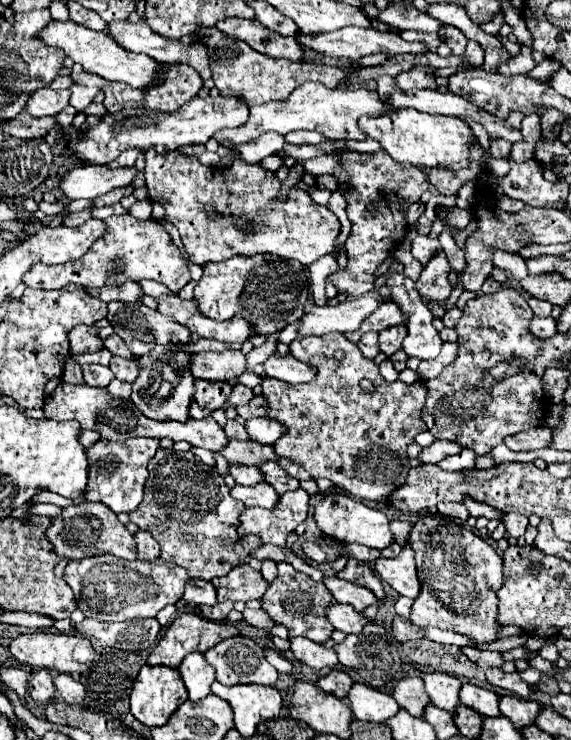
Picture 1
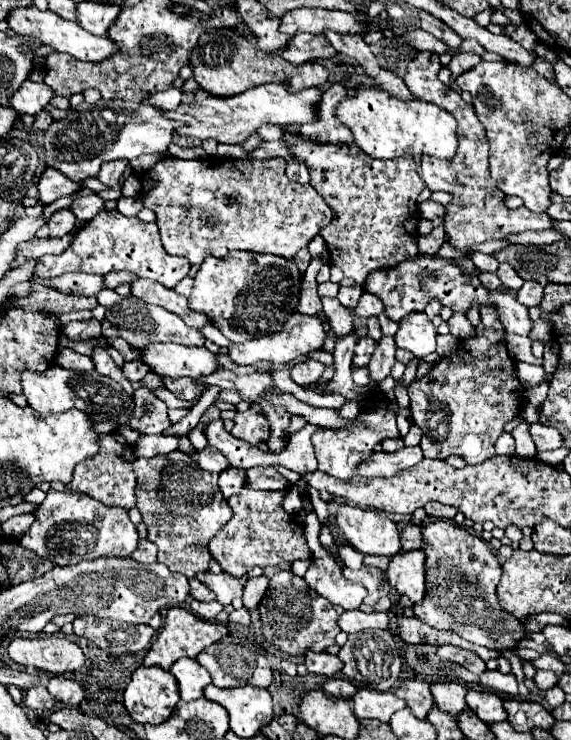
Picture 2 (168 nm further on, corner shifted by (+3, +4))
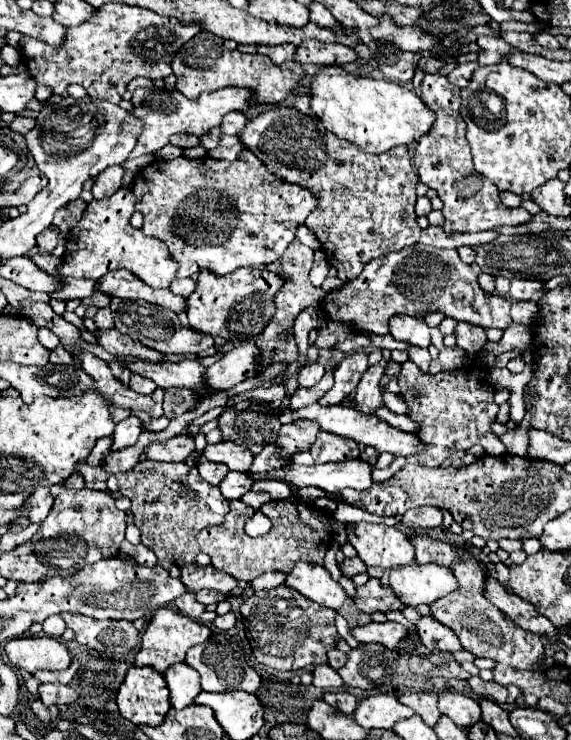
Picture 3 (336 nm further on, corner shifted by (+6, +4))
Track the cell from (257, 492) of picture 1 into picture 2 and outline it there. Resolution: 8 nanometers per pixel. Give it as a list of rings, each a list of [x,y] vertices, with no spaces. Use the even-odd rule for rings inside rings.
[[[229,468],[227,472],[219,474],[219,488],[225,498],[237,494],[247,486],[247,474],[243,468]]]

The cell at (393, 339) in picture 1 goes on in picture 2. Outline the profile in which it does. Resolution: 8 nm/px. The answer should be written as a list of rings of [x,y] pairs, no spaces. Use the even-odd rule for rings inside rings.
[[[383,336],[377,342],[377,348],[375,348],[375,352],[373,352],[373,356],[371,356],[369,364],[367,364],[375,382],[389,376],[391,366],[395,364],[395,350],[397,350],[397,344],[395,344],[393,336]]]

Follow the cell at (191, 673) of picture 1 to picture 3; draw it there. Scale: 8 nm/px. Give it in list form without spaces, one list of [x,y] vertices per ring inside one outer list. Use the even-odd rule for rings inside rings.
[[[184,662],[168,668],[168,672],[164,674],[164,680],[170,690],[170,704],[176,710],[190,706],[194,698],[202,692],[198,672],[194,672],[194,668],[188,668],[188,664]]]

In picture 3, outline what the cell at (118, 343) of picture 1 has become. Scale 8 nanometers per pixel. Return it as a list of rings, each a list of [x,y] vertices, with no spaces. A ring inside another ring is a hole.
[[[100,308],[100,310],[98,310],[98,314],[94,316],[94,322],[96,322],[96,326],[98,326],[98,328],[110,328],[110,326],[114,326],[114,324],[112,324],[110,308]]]

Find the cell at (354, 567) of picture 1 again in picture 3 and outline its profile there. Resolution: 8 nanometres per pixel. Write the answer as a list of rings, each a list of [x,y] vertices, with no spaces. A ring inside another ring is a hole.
[[[370,578],[364,586],[358,586],[358,596],[354,598],[358,610],[366,612],[366,614],[372,614],[372,612],[392,612],[392,610],[398,610],[402,612],[406,606],[394,596],[392,588],[382,584],[380,580],[376,578]]]

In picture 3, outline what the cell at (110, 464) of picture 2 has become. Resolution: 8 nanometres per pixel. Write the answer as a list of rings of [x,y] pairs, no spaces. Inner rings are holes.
[[[80,462],[76,468],[78,468],[78,470],[80,470],[80,474],[84,476],[84,480],[86,480],[86,488],[90,488],[90,490],[106,490],[108,472],[104,472],[104,468],[102,468],[102,466],[92,468],[92,466],[88,466],[88,464]]]

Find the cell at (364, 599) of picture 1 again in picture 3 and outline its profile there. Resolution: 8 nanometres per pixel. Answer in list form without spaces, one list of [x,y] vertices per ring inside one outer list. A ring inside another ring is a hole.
[[[308,562],[294,564],[294,568],[286,574],[284,584],[302,592],[302,596],[306,596],[308,600],[332,610],[338,610],[346,600],[342,586],[334,582],[328,570],[320,564]]]

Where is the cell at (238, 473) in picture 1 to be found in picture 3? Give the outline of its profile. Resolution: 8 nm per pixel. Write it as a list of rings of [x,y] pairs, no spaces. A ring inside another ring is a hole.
[[[174,436],[166,442],[150,442],[144,448],[144,454],[148,460],[160,460],[160,462],[184,462],[194,450],[194,440],[188,440],[188,436]]]

